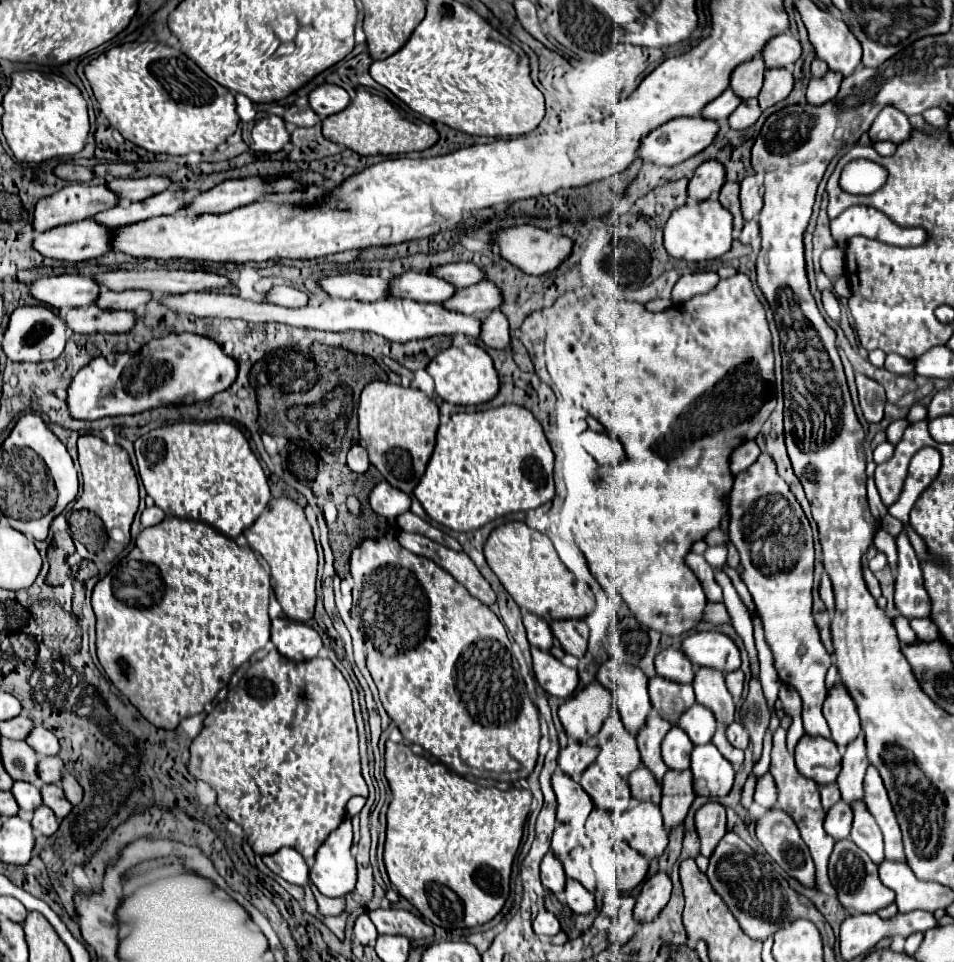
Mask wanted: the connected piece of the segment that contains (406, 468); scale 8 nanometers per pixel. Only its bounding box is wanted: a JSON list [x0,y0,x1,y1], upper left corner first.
[359,381,439,493]

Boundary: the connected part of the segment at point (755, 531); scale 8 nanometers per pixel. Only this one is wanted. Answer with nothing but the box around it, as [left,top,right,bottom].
[727,453,831,737]

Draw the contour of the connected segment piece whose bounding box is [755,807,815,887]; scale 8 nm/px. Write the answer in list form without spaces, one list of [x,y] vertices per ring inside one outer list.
[[[773,807],[767,809],[757,821],[755,821],[755,833],[757,839],[761,841],[761,845],[765,847],[765,851],[775,859],[775,863],[787,871],[789,877],[795,877],[801,885],[805,887],[815,887],[815,867],[811,863],[811,855],[809,849],[805,845],[805,841],[799,835],[799,829],[795,825],[795,821],[781,809]]]

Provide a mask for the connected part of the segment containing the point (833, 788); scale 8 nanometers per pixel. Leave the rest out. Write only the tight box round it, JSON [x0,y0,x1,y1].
[819,783,841,811]

